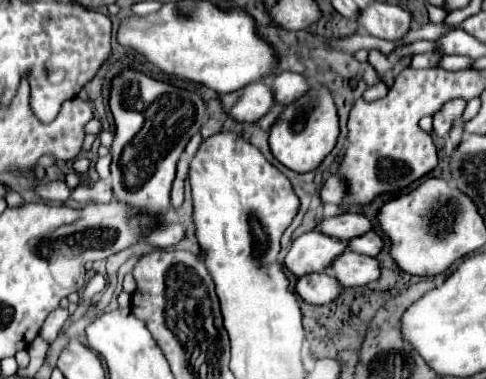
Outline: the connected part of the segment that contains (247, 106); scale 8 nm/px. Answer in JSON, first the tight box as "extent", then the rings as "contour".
{"extent":[221,79,275,121],"contour":[[[271,79],[259,81],[253,85],[247,85],[239,91],[221,95],[225,111],[237,119],[237,121],[259,121],[265,113],[271,111],[275,99],[273,99],[273,89],[271,89]]]}

